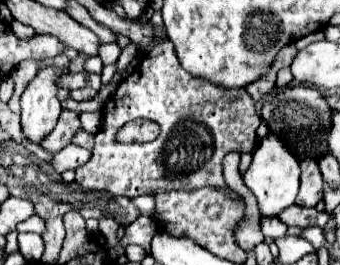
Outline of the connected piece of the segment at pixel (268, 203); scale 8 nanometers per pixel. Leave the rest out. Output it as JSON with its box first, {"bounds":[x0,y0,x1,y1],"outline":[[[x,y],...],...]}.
{"bounds":[244,133,300,217],"outline":[[[268,133],[266,137],[262,137],[252,153],[252,163],[244,173],[244,183],[256,195],[260,213],[266,217],[276,217],[282,209],[290,207],[298,193],[298,179],[300,179],[298,155],[292,153],[278,135]]]}

